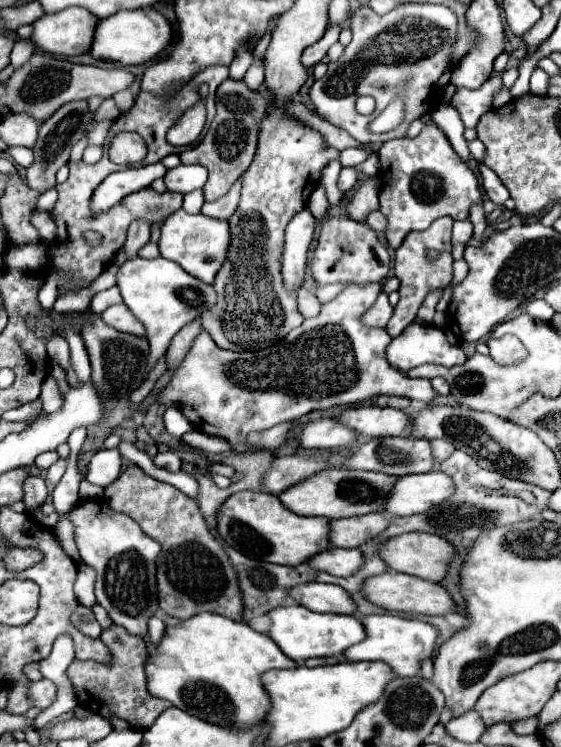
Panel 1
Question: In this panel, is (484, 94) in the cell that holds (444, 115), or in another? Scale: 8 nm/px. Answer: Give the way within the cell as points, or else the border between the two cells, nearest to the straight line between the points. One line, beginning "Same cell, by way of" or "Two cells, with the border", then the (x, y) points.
Two cells, with the border (451, 104), (451, 106), (460, 114), (460, 119), (462, 120), (462, 123), (464, 124), (465, 128)

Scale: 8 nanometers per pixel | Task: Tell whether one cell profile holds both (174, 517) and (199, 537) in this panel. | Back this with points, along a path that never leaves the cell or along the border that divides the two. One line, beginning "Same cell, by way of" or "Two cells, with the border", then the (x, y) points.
Same cell, by way of (189, 528)

